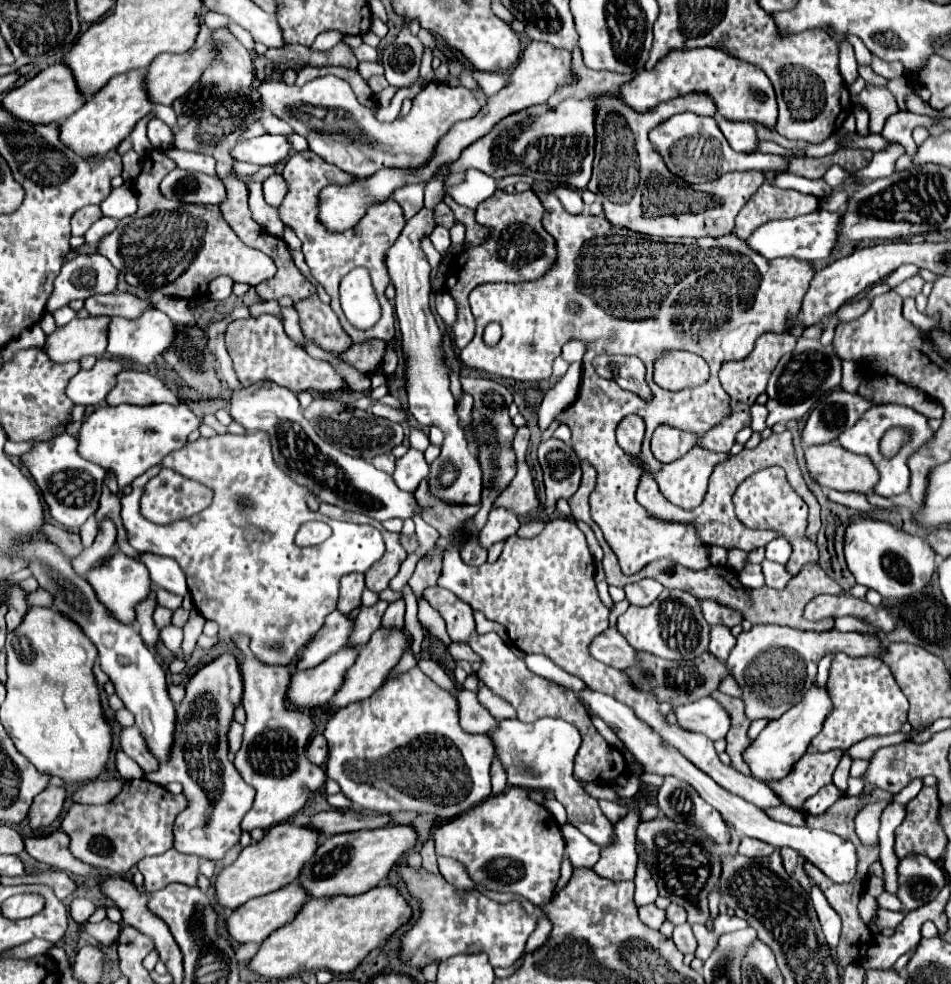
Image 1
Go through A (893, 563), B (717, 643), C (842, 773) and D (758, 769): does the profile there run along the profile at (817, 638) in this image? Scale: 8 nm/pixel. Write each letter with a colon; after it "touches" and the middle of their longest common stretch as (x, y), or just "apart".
A: apart
B: touches (731, 649)
C: apart
D: touches (793, 705)

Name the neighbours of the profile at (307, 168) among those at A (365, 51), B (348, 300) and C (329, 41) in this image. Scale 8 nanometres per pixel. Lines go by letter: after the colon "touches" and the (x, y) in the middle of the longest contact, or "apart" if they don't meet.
A: apart
B: touches (375, 294)
C: apart

